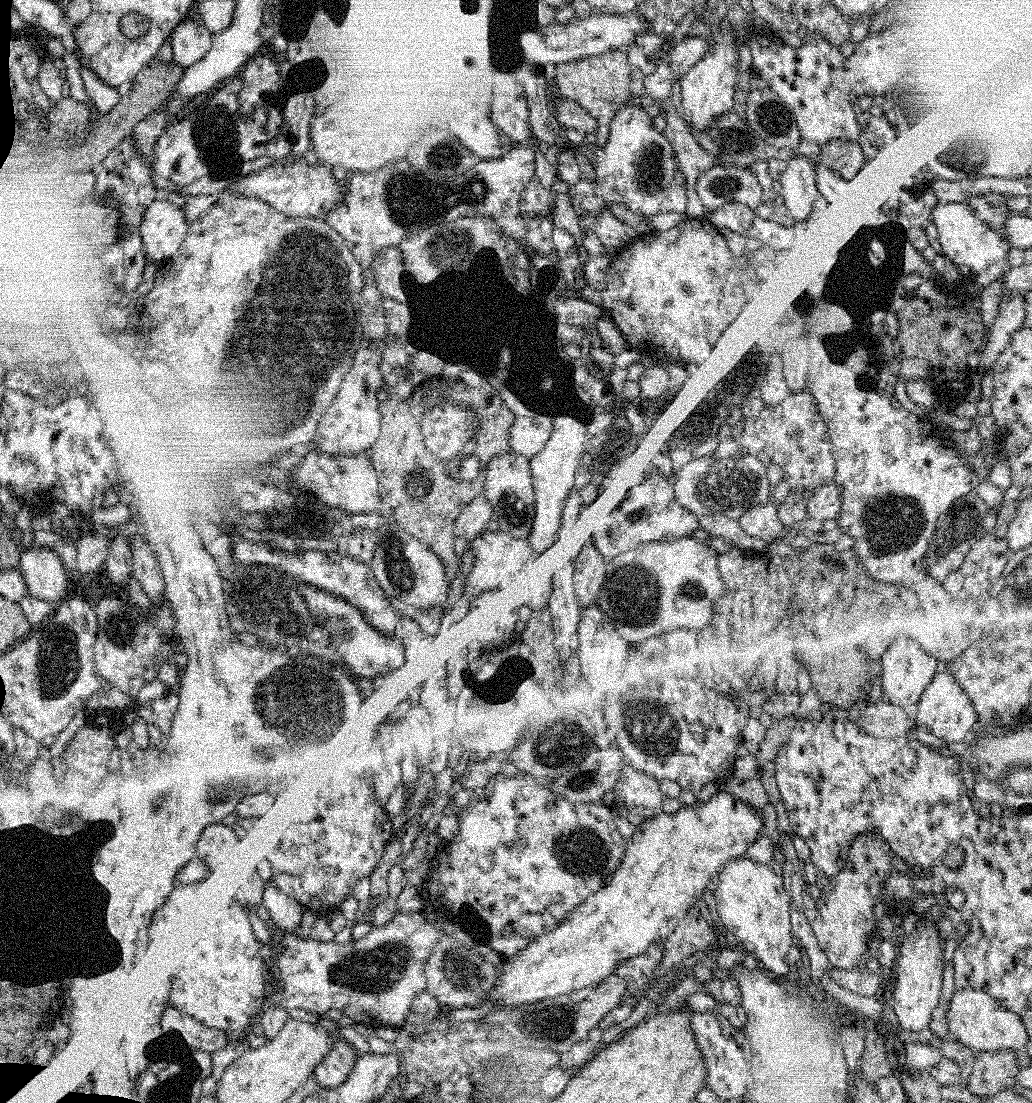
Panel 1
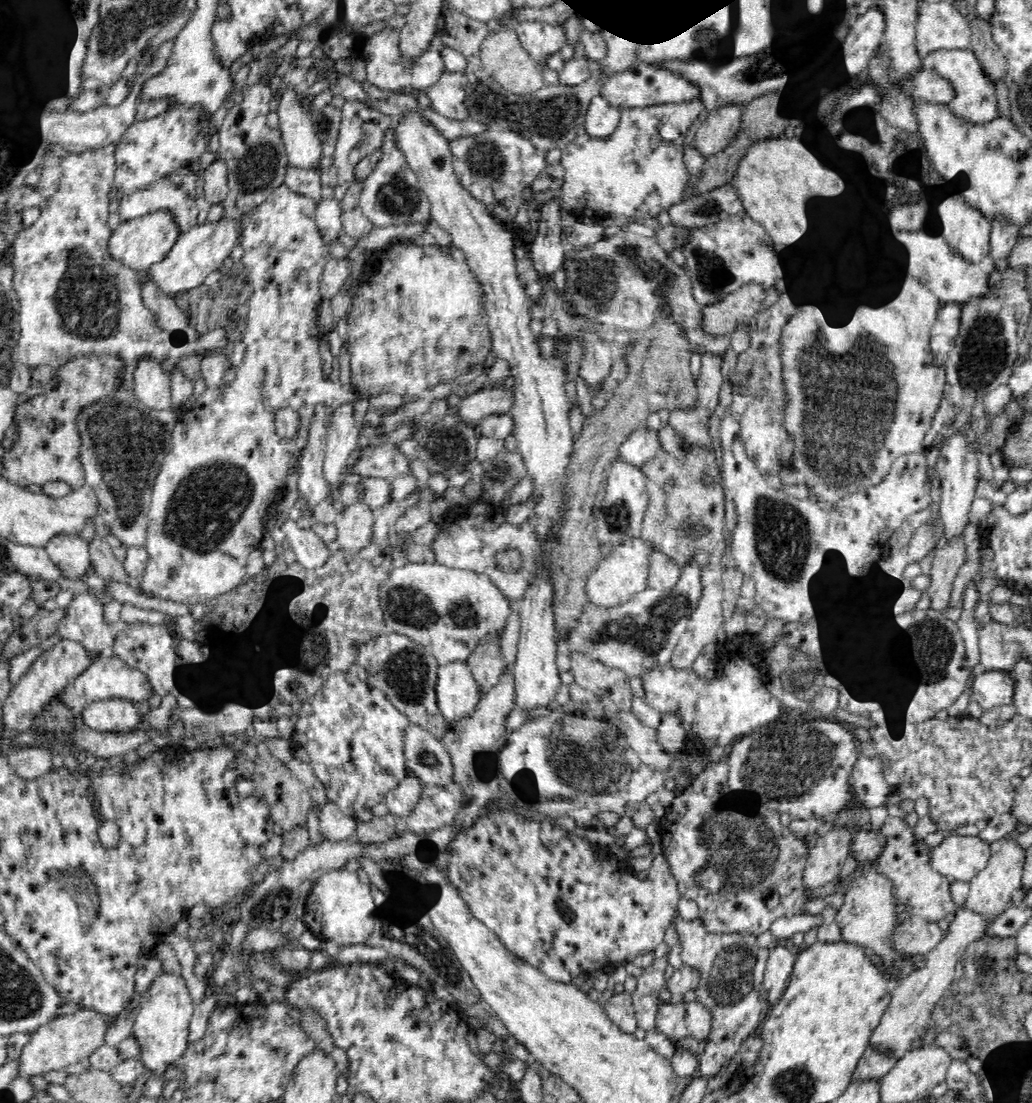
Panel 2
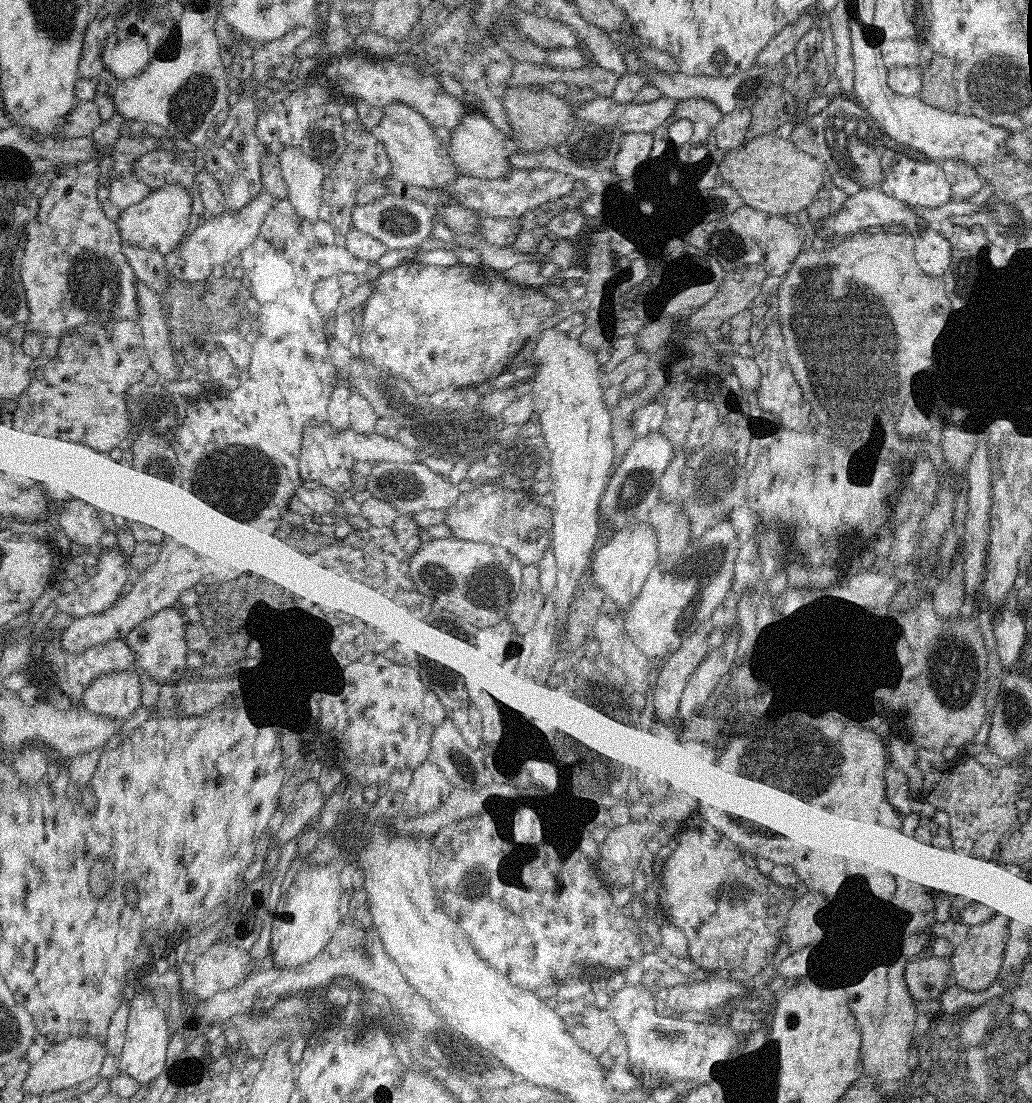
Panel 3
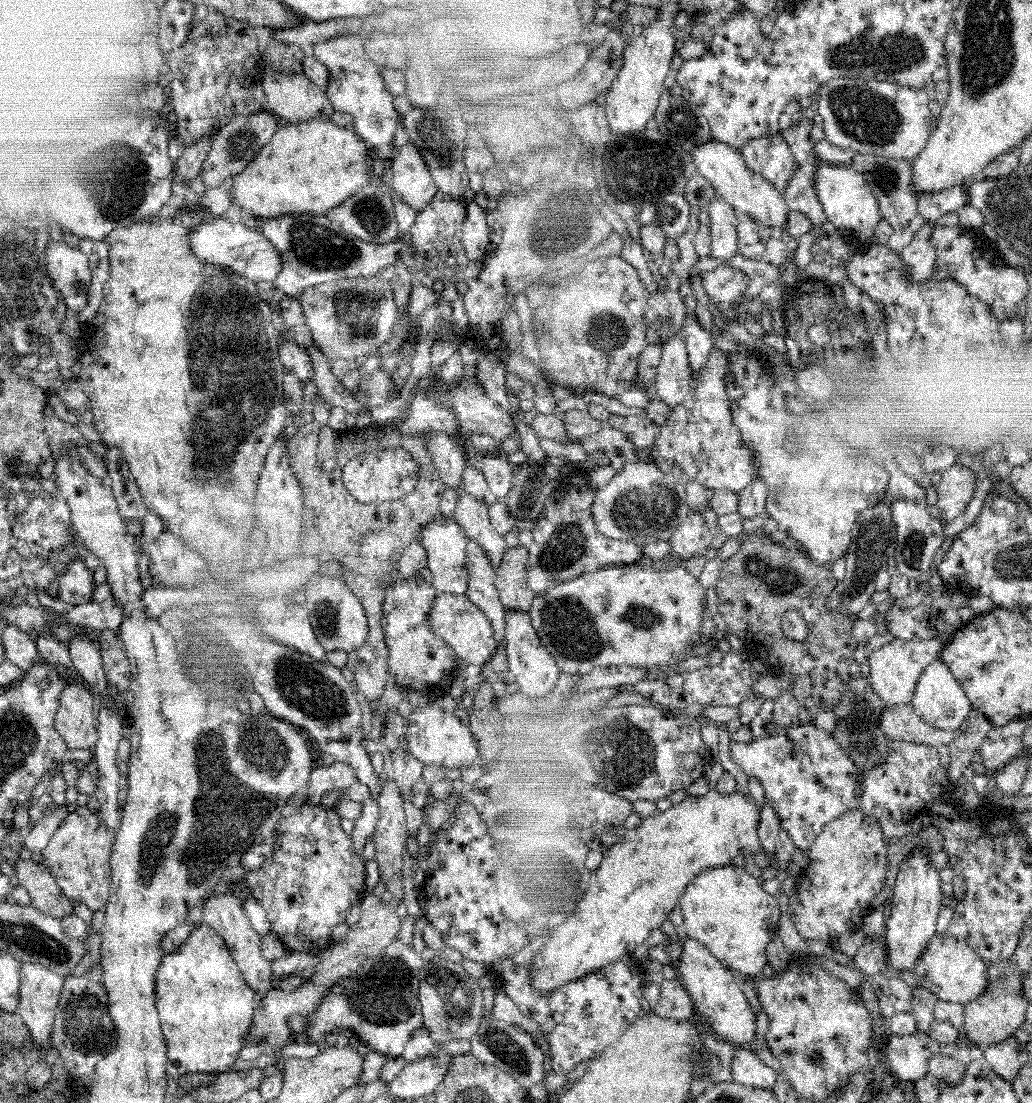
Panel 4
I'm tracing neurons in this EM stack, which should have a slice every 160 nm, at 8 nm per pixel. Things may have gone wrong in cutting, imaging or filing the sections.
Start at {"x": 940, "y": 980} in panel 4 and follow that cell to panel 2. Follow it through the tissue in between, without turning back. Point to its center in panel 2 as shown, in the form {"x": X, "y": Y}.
{"x": 64, "y": 1043}

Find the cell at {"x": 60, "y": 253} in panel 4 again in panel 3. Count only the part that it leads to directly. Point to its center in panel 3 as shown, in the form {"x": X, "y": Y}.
{"x": 932, "y": 253}

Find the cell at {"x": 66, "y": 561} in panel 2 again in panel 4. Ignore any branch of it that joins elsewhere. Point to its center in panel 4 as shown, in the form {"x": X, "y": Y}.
{"x": 957, "y": 485}

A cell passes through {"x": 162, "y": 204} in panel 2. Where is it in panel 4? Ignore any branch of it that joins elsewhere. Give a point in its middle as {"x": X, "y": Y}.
{"x": 937, "y": 204}

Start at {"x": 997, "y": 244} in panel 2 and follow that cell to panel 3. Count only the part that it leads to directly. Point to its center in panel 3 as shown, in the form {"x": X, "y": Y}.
{"x": 965, "y": 180}

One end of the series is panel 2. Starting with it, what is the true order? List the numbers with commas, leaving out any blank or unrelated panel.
2, 3, 1, 4

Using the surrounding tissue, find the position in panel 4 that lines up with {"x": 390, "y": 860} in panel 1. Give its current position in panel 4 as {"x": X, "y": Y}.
{"x": 370, "y": 889}

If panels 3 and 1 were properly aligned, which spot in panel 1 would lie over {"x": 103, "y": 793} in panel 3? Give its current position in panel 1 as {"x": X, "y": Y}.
{"x": 948, "y": 793}

